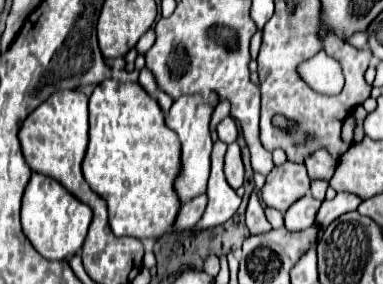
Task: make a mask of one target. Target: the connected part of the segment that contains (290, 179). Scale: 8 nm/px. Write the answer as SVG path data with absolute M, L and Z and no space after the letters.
M284 162L266 176L266 184L262 188L262 200L266 206L286 212L286 208L290 208L296 200L300 200L308 190L310 180L306 166Z

